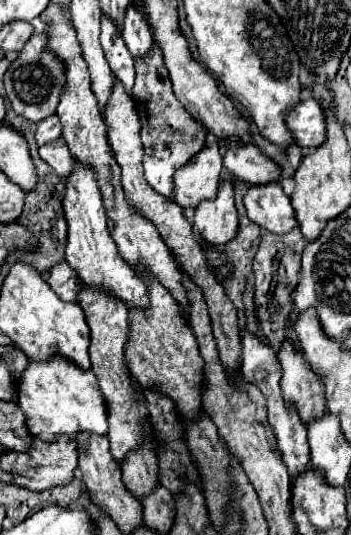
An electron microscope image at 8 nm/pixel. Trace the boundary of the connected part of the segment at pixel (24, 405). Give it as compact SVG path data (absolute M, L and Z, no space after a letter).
M48 358L46 362L30 362L20 374L16 384L16 404L26 416L26 426L32 436L52 442L56 434L74 436L88 430L94 434L106 434L106 404L98 390L98 380L92 370L78 370L64 358Z

